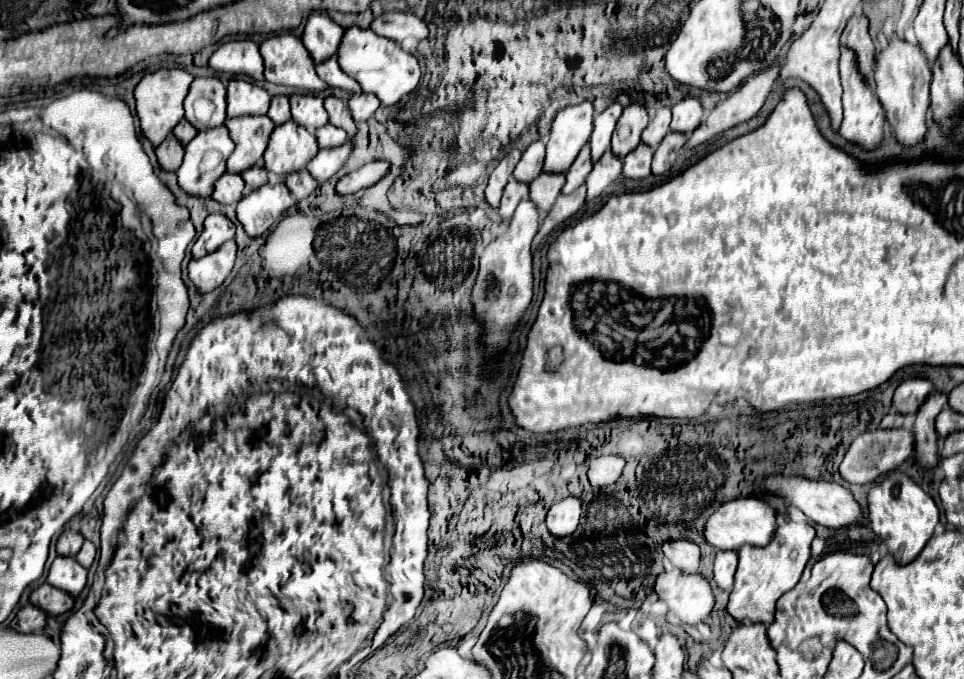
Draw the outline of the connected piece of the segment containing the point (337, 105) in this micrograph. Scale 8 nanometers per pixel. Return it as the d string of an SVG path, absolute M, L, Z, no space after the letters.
M327 97L325 99L325 109L329 113L329 123L335 125L335 127L341 127L347 131L349 137L353 137L353 133L357 131L355 129L355 121L349 113L349 107L347 107L347 101L343 99L337 99L337 97Z

